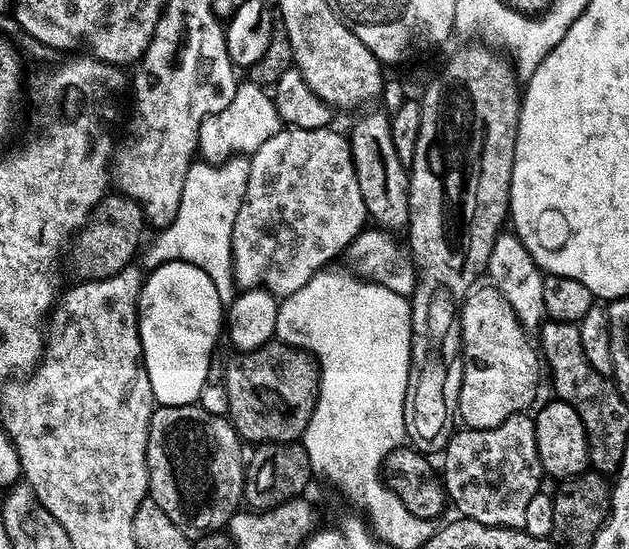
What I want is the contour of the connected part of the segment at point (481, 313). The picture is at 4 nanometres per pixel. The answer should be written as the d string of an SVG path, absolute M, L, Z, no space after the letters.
M486 286L476 287L466 293L467 300L461 304L461 339L463 341L463 377L461 378L461 394L459 395L458 419L468 429L493 428L505 422L511 415L526 413L539 392L539 368L541 372L541 356L536 345L527 341L528 329L520 324L513 314L509 302L499 293L498 288Z

